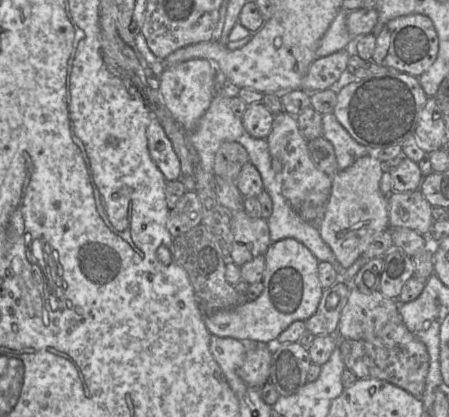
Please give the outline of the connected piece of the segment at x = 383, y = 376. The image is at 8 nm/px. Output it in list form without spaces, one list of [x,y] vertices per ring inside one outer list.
[[[403,322],[387,324],[370,339],[342,340],[339,348],[345,367],[358,379],[384,380],[421,398],[429,370],[429,354],[425,344]]]

